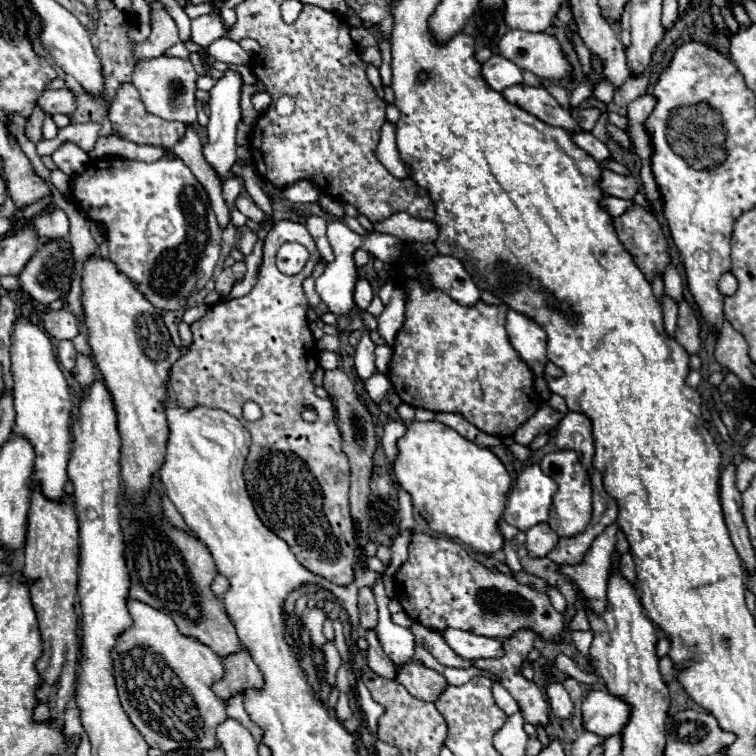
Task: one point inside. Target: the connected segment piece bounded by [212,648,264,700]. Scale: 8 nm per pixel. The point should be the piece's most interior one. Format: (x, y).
(240, 672)

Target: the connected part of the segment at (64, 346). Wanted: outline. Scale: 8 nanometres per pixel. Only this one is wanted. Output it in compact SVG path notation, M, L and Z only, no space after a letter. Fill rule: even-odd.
M60 340L58 344L58 362L62 364L64 370L72 370L74 368L74 360L76 360L76 350L72 346L70 340Z

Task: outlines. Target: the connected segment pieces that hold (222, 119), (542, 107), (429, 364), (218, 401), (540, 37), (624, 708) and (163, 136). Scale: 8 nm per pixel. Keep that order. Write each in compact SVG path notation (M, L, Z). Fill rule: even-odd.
M226 70L226 74L216 82L216 86L210 90L210 122L206 126L208 130L208 142L204 144L202 152L206 162L212 166L212 170L220 176L222 182L232 174L232 166L236 164L236 124L240 122L240 86L242 78L238 72Z
M510 86L506 88L504 92L504 98L510 102L510 104L516 104L520 106L522 110L534 114L536 118L540 118L542 122L550 124L550 126L560 126L564 130L580 130L580 126L576 124L574 116L564 110L552 96L546 88L530 88L530 86Z
M404 256L400 262L394 264L396 276L394 284L402 286L408 294L406 298L406 318L394 342L394 356L388 366L388 378L394 386L394 392L400 396L402 402L414 408L426 408L432 412L454 412L464 416L470 424L480 428L486 434L508 438L522 426L536 410L544 404L534 388L534 372L528 364L518 356L512 348L508 334L506 334L506 304L486 304L476 302L474 306L462 306L452 300L446 292L438 288L426 288L422 278L424 276L424 260Z
M292 220L276 222L264 240L264 260L258 270L256 286L242 298L220 300L218 304L210 306L208 312L190 326L194 334L194 342L170 370L170 394L182 406L190 408L202 404L210 408L222 408L232 416L236 416L240 422L244 422L244 426L252 436L250 452L246 456L246 466L244 466L244 480L252 504L256 508L256 514L270 530L274 530L290 546L294 556L302 564L306 564L306 568L318 572L320 576L324 576L334 584L346 586L354 580L352 564L354 564L354 546L356 546L354 526L350 516L350 500L348 500L350 464L342 450L342 436L336 426L334 408L330 400L322 400L314 394L312 374L318 368L318 348L308 328L308 318L306 318L308 300L302 288L302 282L312 274L318 256L320 254L316 250L316 244L302 222L292 222ZM286 242L302 242L302 246L306 246L310 252L308 264L296 276L284 276L274 264L278 248ZM246 402L256 402L262 408L260 420L256 422L244 420L242 404ZM306 408L318 414L318 420L314 424L302 418L302 410ZM272 486L276 486L280 492L274 492Z
M508 30L500 44L500 54L542 78L566 78L570 76L570 64L566 62L556 38L546 32L522 32Z
M594 690L582 704L582 724L588 732L608 738L622 730L630 716L630 706L610 692Z
M122 84L108 114L114 132L136 144L152 144L172 148L182 132L184 124L166 122L150 112L146 112L138 90L132 84Z

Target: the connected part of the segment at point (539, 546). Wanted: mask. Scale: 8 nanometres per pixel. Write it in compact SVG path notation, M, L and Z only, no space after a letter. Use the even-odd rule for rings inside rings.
M536 524L534 528L526 530L526 550L532 558L544 558L556 542L558 534L554 534L554 530L548 524Z

